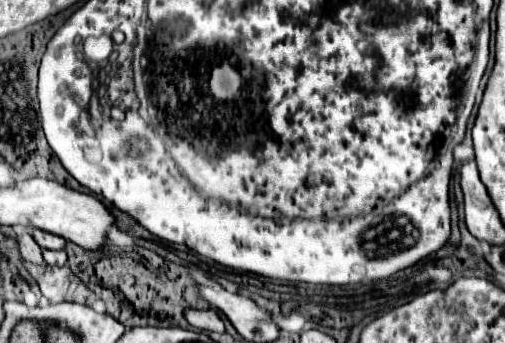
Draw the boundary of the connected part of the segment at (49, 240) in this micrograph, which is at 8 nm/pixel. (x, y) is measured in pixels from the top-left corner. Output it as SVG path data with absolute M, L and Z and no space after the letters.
M34 231L32 233L36 243L42 247L42 249L64 249L66 247L66 239L54 235L54 233L46 233L46 231Z

